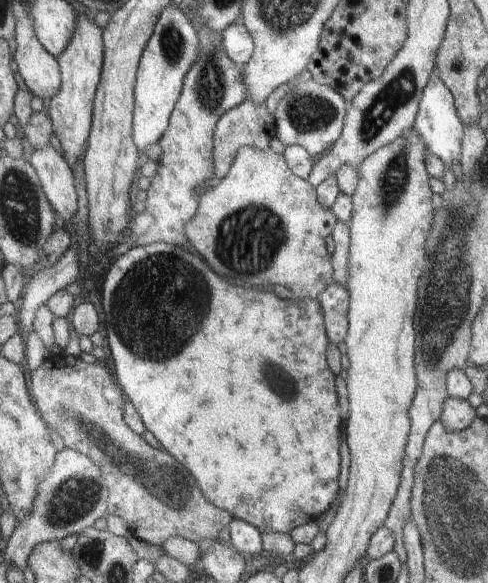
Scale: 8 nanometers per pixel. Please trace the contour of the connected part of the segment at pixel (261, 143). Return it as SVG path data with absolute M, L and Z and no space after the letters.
M247 97L241 105L234 107L224 113L217 121L215 133L213 134L213 165L215 165L215 177L224 178L239 151L240 147L249 146L261 150L269 150L269 143L274 136L272 115L268 113L266 105L261 103L255 105L251 97Z

